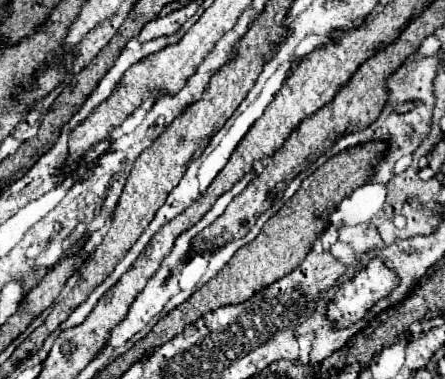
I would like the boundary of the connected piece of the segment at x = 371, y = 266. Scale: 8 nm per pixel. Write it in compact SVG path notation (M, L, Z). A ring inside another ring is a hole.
M373 258L365 268L361 268L359 272L355 272L353 278L349 278L337 292L335 296L329 300L325 316L329 318L329 322L333 324L335 330L343 330L353 326L357 320L365 318L365 314L383 298L387 298L395 288L399 286L399 276L387 268L387 264L383 262L383 258Z

